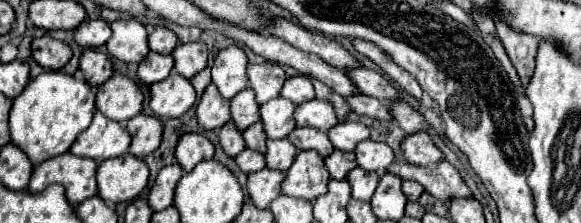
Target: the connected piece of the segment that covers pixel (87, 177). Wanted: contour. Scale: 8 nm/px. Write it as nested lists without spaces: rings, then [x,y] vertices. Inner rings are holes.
[[[70,151],[58,155],[56,159],[48,159],[48,163],[38,163],[34,167],[28,191],[38,193],[52,183],[60,183],[66,187],[66,197],[70,205],[80,205],[84,199],[98,195],[96,185],[96,161],[76,157]]]

